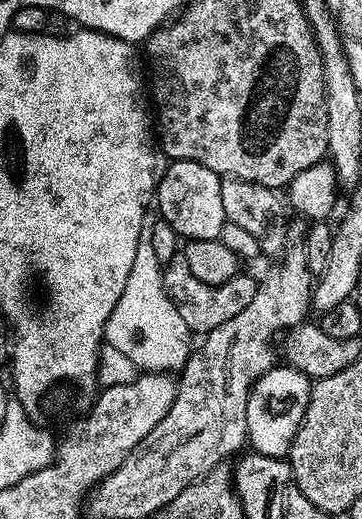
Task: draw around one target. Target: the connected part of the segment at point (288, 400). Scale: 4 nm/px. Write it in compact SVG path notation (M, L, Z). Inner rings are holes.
M285 363L269 369L263 377L258 378L258 382L250 388L246 424L246 436L253 452L280 458L289 454L290 440L296 435L306 414L311 384L311 378Z

